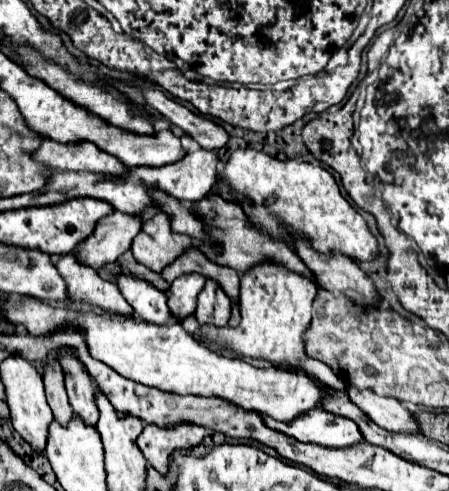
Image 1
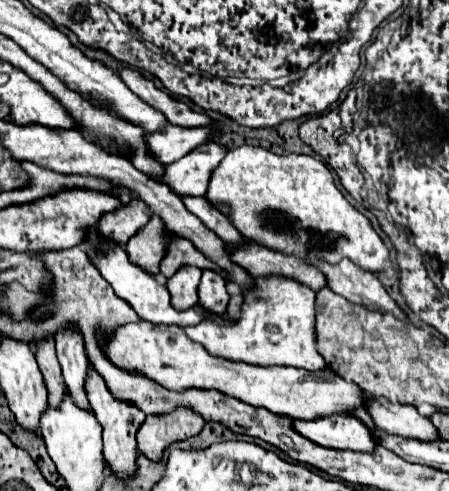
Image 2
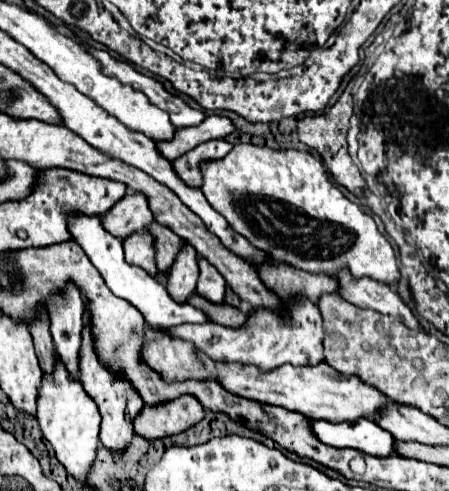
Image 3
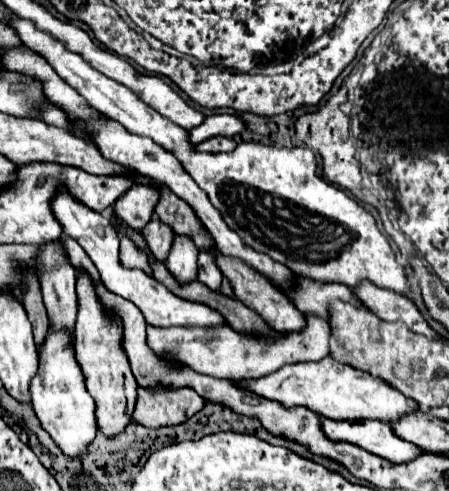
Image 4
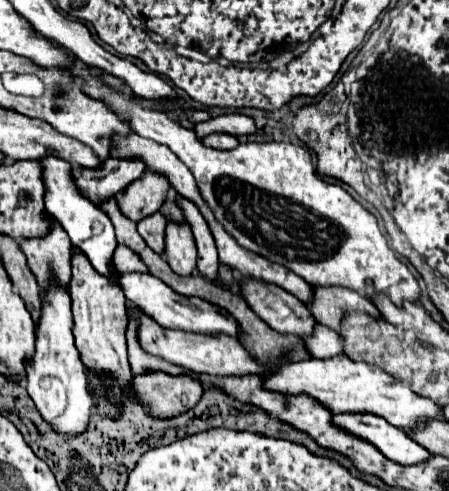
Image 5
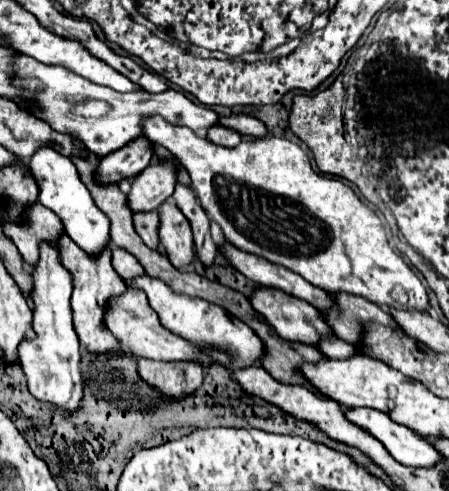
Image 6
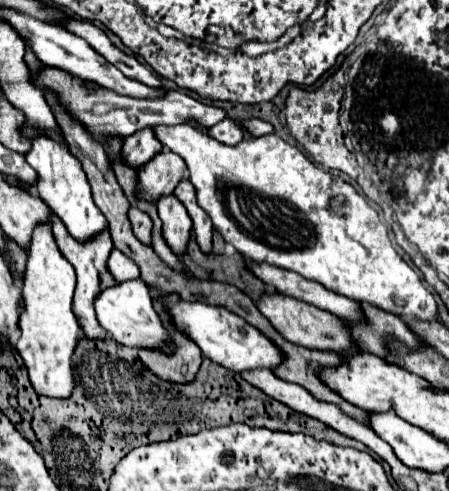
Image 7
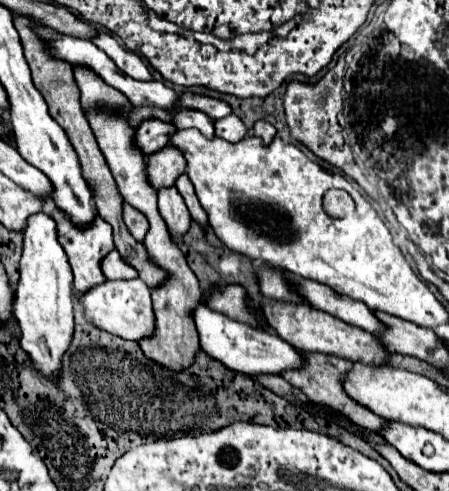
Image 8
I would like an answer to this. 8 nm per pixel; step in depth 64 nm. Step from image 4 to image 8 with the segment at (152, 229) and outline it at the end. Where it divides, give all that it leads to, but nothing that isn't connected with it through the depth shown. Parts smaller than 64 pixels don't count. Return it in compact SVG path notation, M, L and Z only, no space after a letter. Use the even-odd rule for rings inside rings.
M124 204L124 222L130 230L130 234L136 238L136 240L144 240L146 232L148 232L148 220L142 212L138 212L136 208L132 208L130 204Z

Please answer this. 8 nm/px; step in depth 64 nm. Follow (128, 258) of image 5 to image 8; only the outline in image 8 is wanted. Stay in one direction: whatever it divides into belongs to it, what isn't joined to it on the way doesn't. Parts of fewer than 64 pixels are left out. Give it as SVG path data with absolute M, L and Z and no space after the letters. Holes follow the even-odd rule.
M112 250L102 260L102 270L104 270L104 276L108 280L132 280L132 278L138 278L136 268L132 268L130 264L126 264L124 258L116 250Z

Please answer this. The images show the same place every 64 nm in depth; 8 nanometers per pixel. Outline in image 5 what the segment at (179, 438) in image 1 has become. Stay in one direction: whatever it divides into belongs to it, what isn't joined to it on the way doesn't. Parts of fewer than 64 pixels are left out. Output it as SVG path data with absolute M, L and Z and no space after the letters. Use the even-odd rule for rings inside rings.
M148 372L134 376L134 392L148 416L166 420L192 410L200 402L202 386L190 376Z

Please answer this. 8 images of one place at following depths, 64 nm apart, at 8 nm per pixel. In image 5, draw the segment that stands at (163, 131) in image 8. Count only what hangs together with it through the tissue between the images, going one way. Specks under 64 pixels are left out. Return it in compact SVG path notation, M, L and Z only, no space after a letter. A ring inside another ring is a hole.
M108 158L98 170L80 170L80 166L72 168L72 176L76 176L76 186L96 206L100 206L106 198L112 198L118 192L126 190L142 174L144 164L140 160Z

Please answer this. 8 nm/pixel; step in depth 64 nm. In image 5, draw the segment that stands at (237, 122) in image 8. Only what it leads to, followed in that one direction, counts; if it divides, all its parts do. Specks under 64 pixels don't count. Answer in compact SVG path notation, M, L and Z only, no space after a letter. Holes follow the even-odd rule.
M210 134L202 140L202 144L216 150L232 150L238 146L238 140L236 136L230 136L230 134Z

